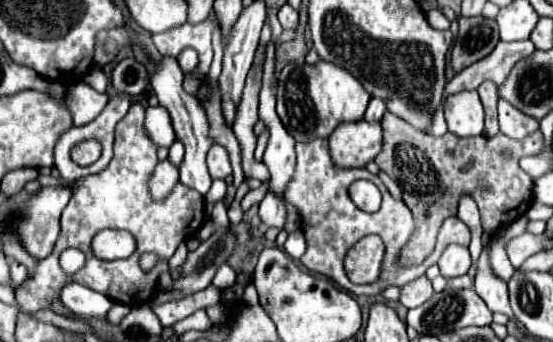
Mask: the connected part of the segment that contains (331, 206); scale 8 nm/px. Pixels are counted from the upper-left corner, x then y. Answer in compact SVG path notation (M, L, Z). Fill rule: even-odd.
M312 139L312 141L306 141L306 143L296 143L296 155L298 155L296 175L294 175L294 179L292 179L292 183L290 183L288 191L286 191L286 199L288 199L288 203L296 205L300 215L302 215L302 229L304 229L304 235L306 235L308 249L302 255L300 263L308 271L320 273L320 275L336 281L344 291L348 291L352 295L374 297L382 289L386 289L390 285L402 287L408 281L424 275L426 269L438 261L438 257L442 255L442 251L450 243L470 245L470 229L458 217L448 217L442 223L440 231L438 231L434 253L428 255L426 261L422 261L420 265L402 267L400 251L408 243L410 233L414 231L414 219L412 219L412 213L406 207L406 203L394 199L388 193L388 189L382 185L378 175L372 175L366 169L342 169L342 167L334 165L332 157L330 157L330 149L328 149L328 139ZM358 179L368 179L380 189L382 205L380 205L380 209L376 213L366 213L366 211L358 209L352 203L352 199L348 195L348 187ZM366 235L380 235L382 237L382 241L386 243L386 257L384 257L382 275L380 275L378 283L374 283L374 285L356 285L356 283L352 283L348 279L346 271L344 271L344 257L354 247L354 243L358 243Z

